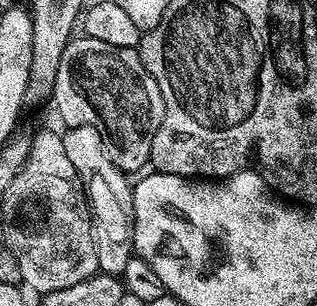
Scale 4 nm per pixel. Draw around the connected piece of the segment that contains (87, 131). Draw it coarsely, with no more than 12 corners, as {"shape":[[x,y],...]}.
{"shape":[[101,130],[63,134],[86,186],[96,268],[122,275],[134,255],[133,186]]}

